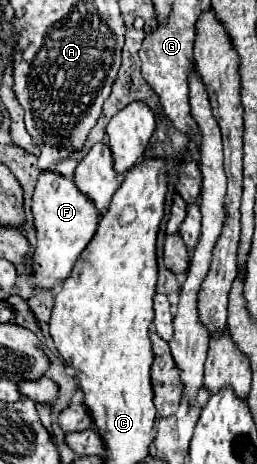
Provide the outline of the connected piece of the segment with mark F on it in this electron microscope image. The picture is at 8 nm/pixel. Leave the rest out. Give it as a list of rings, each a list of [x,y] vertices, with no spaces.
[[[43,172],[39,176],[39,182],[33,192],[31,212],[37,232],[37,246],[31,254],[31,286],[39,290],[53,290],[71,274],[77,258],[91,242],[93,234],[97,232],[99,216],[95,212],[95,204],[83,198],[83,194],[79,194],[73,180],[51,172]]]

